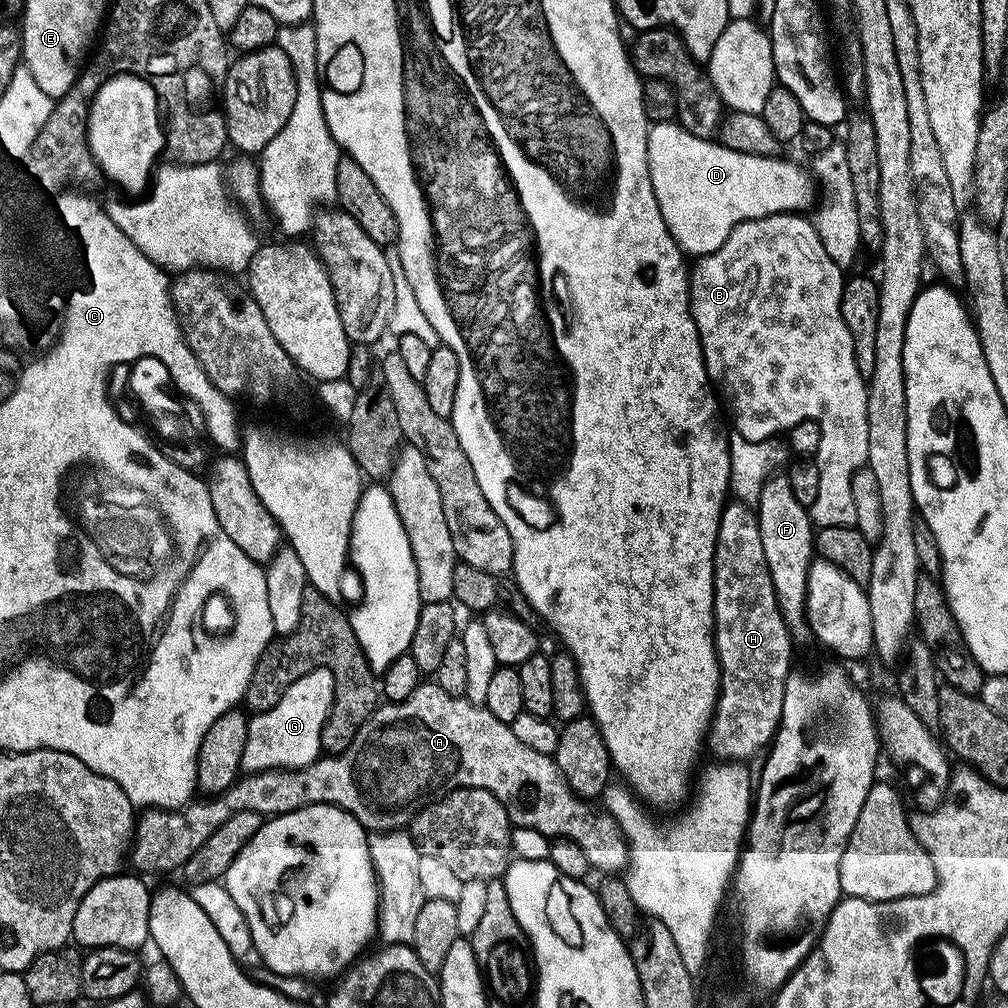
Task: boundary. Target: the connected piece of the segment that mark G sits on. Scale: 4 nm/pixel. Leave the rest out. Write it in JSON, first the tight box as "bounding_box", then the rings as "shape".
{"bounding_box":[243,668,336,774],"shape":[[[328,668],[306,674],[269,712],[261,712],[249,723],[243,771],[248,774],[269,770],[295,770],[315,764],[325,751],[323,730],[336,702],[336,679]]]}

